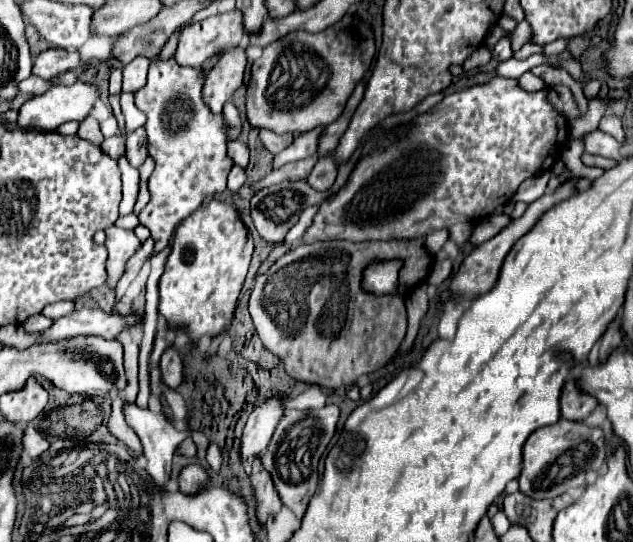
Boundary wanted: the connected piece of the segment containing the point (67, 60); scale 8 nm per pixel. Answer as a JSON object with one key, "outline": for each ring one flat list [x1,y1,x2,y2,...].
{"outline":[[46,49,38,55,32,67,32,75,38,75,46,81,80,67,78,51,64,51,64,49]]}

